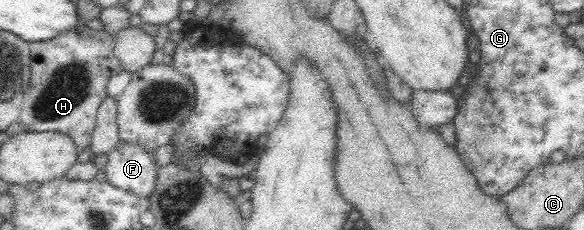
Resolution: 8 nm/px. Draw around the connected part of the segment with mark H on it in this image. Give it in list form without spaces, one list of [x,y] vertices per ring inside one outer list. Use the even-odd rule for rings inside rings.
[[[85,23],[61,31],[59,35],[42,42],[30,43],[30,84],[26,89],[18,121],[23,124],[25,132],[52,131],[69,136],[75,144],[75,150],[81,153],[90,147],[96,126],[96,112],[106,98],[105,87],[112,75],[122,71],[119,60],[113,53],[114,36],[105,30],[93,30]]]

